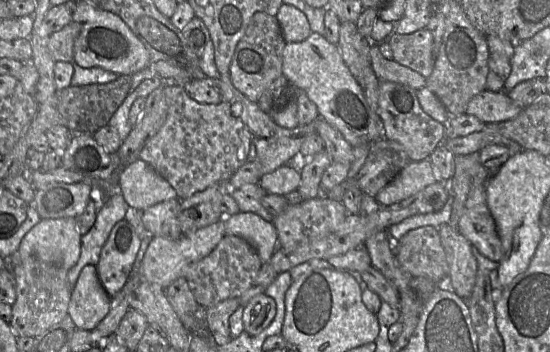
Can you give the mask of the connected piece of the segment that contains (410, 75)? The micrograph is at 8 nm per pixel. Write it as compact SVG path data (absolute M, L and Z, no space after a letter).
M379 44L371 45L370 61L379 82L400 83L414 90L419 90L426 85L427 79L420 73L399 64L394 59L386 59L379 49Z

